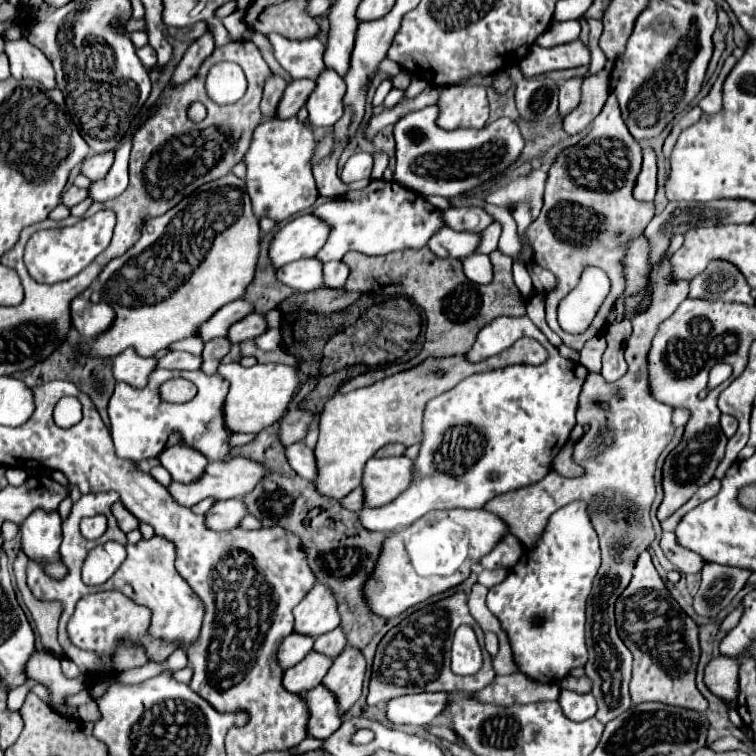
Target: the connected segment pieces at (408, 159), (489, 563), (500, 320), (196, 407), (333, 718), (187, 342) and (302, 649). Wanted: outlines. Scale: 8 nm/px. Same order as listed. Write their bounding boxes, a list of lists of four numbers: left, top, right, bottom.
[[394,105,524,197],[480,533,522,569],[358,317,586,533],[108,369,230,461],[302,685,342,739],[168,337,204,355],[276,635,314,671]]

